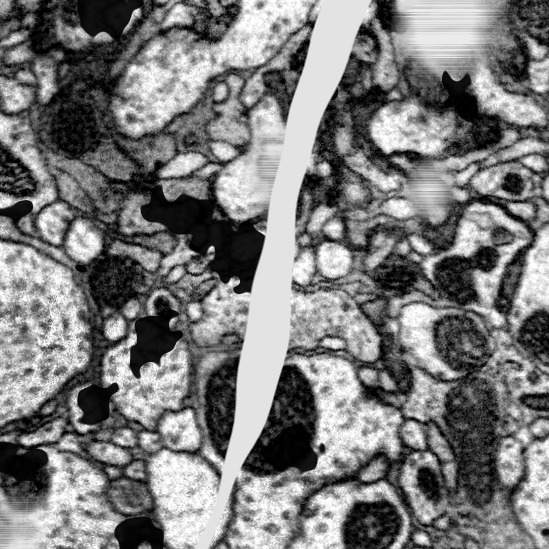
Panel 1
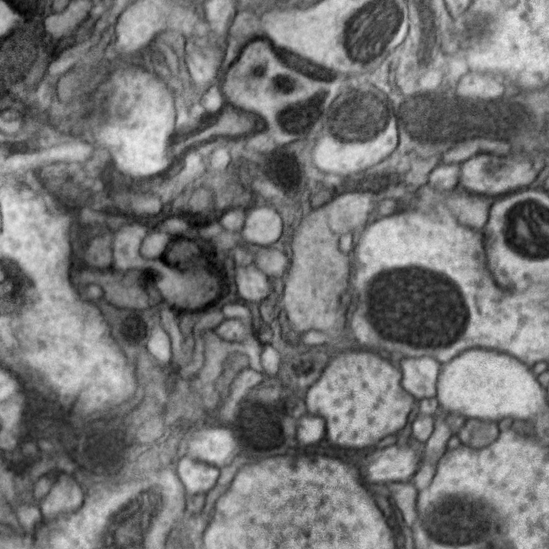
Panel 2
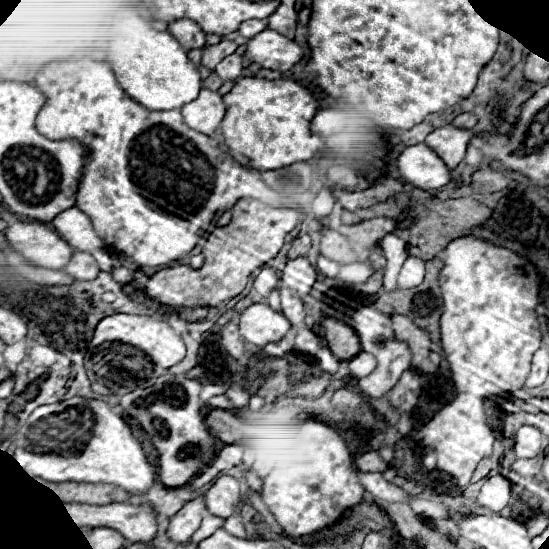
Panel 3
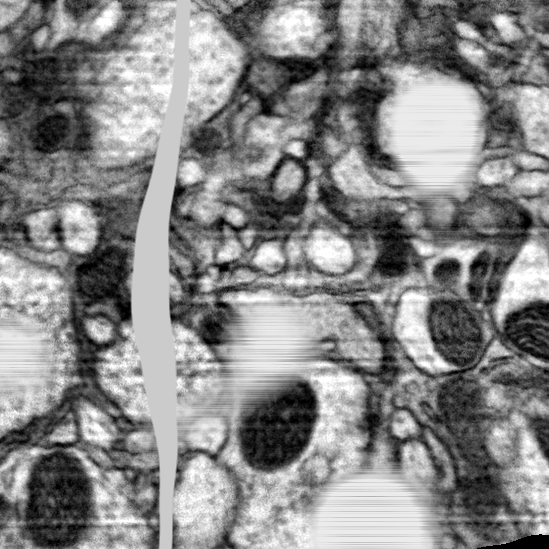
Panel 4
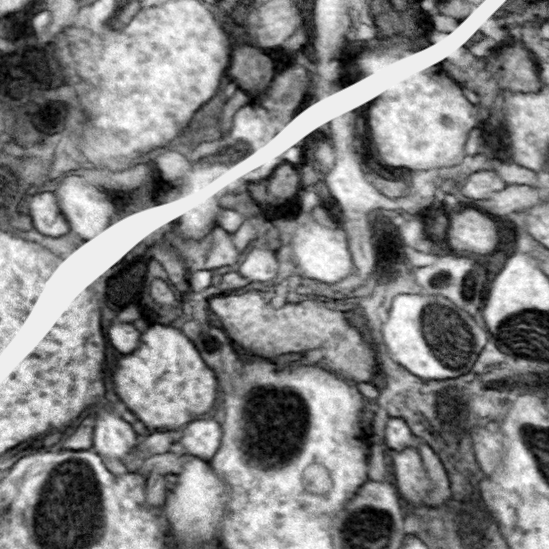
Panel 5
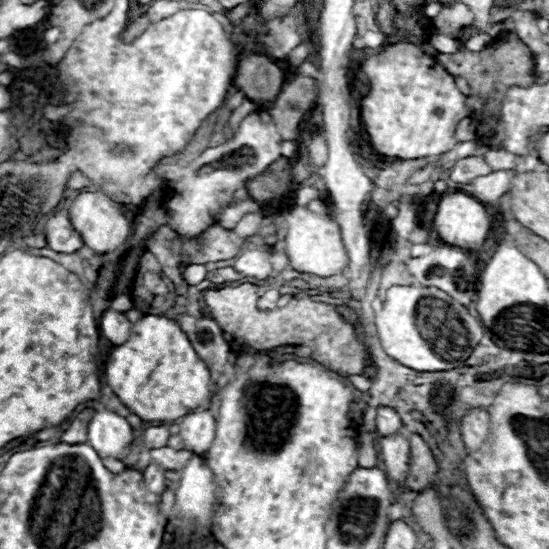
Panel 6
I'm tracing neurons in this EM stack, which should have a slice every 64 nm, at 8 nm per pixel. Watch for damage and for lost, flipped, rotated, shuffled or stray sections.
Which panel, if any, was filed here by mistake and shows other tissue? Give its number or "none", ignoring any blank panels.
none

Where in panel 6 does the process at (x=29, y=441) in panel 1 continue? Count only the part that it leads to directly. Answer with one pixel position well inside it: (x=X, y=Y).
(x=78, y=434)

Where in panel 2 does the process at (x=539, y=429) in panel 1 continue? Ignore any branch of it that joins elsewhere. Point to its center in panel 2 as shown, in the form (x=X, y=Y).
(x=450, y=43)

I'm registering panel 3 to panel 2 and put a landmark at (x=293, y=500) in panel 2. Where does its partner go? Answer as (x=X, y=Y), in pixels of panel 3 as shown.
(x=379, y=74)

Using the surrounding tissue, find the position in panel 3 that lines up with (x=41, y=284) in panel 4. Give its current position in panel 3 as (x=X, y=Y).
(x=404, y=106)

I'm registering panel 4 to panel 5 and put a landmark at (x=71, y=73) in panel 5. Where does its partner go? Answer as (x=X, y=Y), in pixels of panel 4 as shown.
(x=69, y=88)

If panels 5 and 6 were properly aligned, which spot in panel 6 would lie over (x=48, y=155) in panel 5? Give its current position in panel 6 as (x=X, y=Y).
(x=63, y=173)

